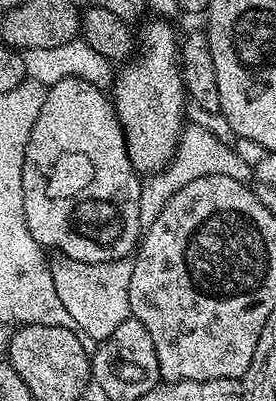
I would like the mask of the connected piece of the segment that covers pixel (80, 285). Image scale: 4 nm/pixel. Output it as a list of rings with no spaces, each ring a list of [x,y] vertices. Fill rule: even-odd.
[[[54,253],[49,256],[49,261],[56,294],[64,304],[64,309],[68,309],[68,314],[79,323],[80,331],[101,341],[110,336],[116,325],[131,318],[128,285],[132,281],[133,258],[85,263],[61,253]]]

